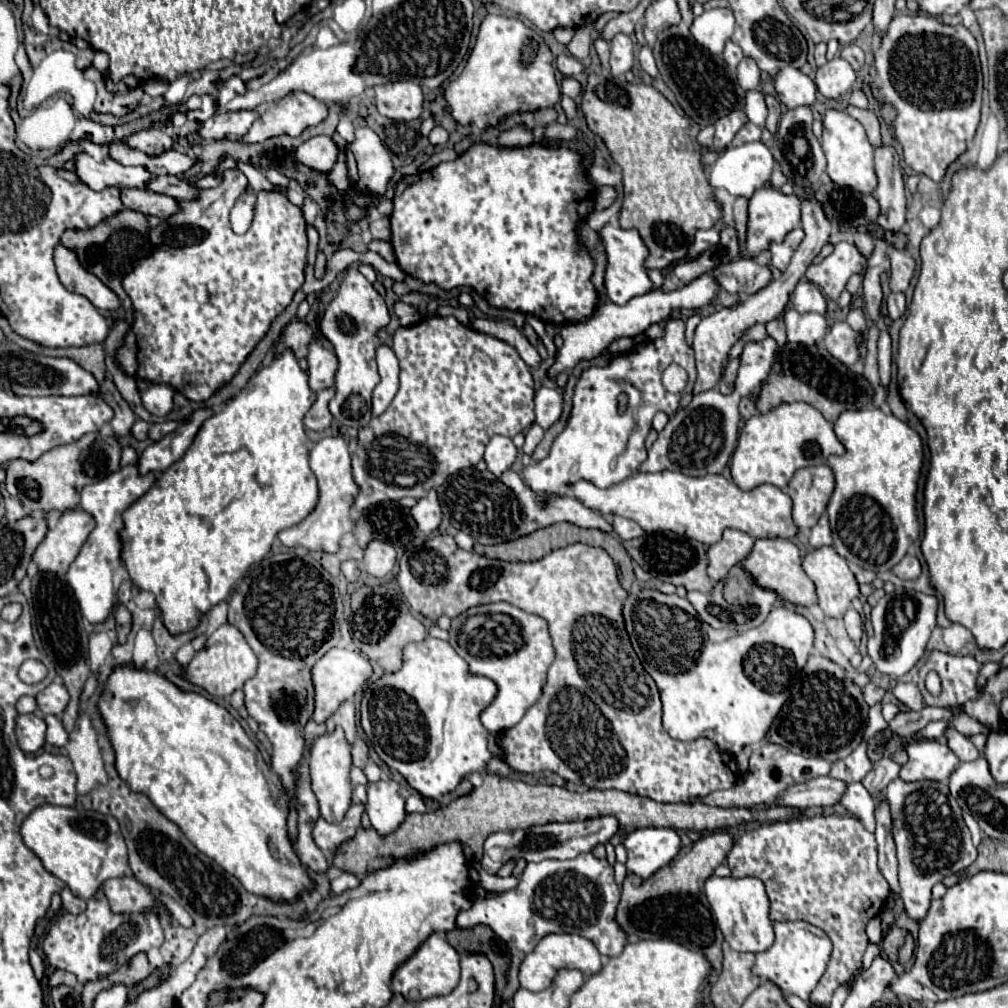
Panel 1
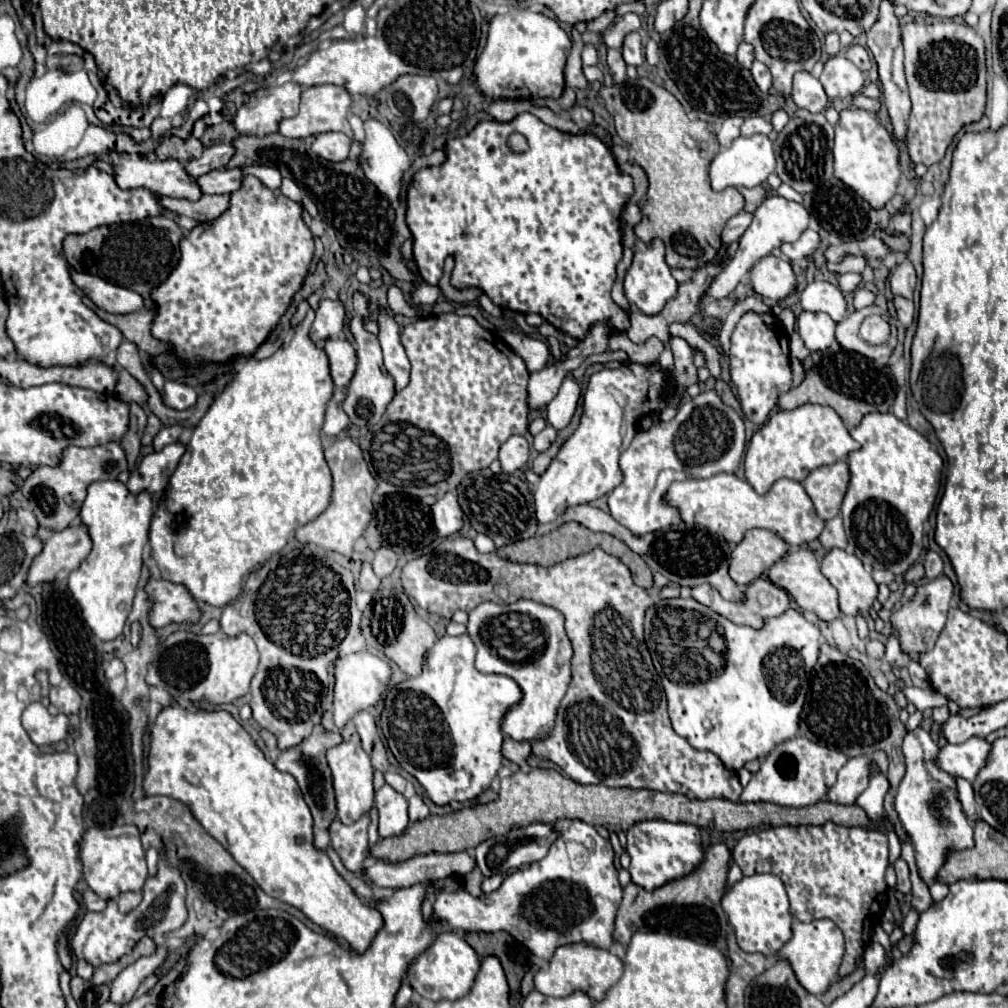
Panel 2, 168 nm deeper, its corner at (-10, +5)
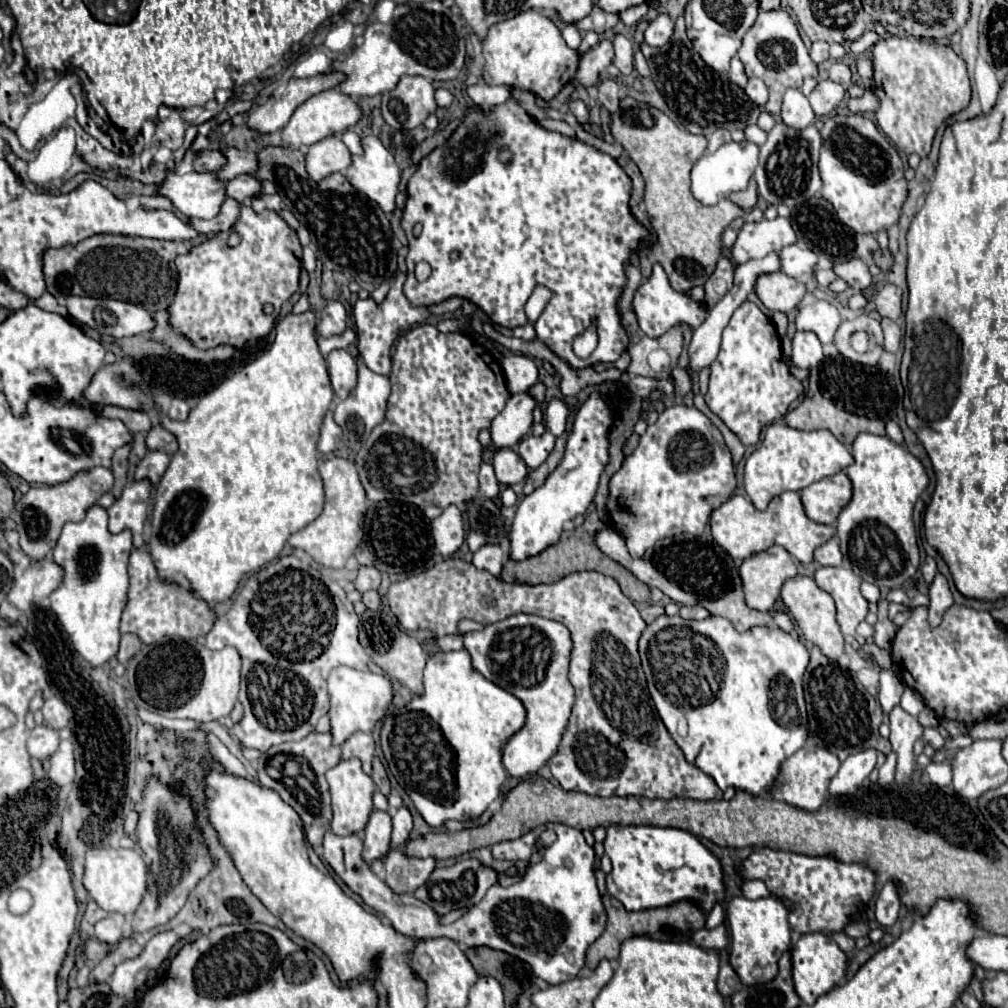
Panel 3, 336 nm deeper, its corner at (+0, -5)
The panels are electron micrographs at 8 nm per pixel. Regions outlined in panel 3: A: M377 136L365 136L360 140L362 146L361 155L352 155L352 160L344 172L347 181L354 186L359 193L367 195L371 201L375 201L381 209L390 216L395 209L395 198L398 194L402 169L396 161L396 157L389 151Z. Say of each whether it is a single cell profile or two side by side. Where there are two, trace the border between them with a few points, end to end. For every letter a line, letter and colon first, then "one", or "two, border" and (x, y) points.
A: one

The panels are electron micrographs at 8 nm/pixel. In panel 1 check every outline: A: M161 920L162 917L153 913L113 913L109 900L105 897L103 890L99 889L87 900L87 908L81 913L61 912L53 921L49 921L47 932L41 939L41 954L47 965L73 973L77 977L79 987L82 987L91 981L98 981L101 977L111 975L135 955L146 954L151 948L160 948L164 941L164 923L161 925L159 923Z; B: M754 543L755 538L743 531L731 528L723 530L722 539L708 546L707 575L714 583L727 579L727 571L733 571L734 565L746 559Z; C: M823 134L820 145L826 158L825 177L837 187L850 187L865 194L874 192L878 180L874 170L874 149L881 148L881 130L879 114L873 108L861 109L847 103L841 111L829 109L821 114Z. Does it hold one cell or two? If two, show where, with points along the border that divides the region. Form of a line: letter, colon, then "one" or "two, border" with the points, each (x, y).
A: one
B: one
C: two, border (844, 108), (862, 126), (868, 141), (874, 148)

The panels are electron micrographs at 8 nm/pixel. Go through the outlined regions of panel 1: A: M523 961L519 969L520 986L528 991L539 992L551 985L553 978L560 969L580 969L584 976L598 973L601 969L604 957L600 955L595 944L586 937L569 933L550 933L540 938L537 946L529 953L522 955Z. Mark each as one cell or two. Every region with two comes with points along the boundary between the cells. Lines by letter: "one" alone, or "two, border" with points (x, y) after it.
A: one

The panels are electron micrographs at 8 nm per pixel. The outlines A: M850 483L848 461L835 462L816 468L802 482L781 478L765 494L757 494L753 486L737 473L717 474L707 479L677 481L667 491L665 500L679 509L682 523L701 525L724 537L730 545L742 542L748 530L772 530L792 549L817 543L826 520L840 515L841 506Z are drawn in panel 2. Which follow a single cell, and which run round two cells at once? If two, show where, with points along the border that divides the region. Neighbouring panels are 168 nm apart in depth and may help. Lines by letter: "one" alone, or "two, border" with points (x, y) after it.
A: two, border (802, 483), (801, 485), (812, 502), (816, 513), (825, 520)

